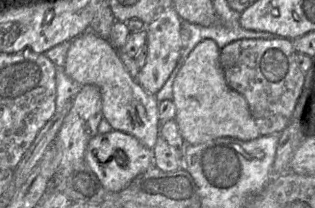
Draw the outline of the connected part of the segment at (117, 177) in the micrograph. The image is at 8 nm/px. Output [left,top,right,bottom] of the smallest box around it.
[84,130,154,192]

